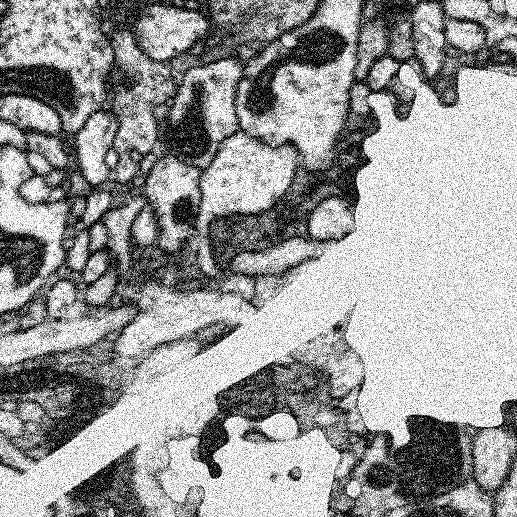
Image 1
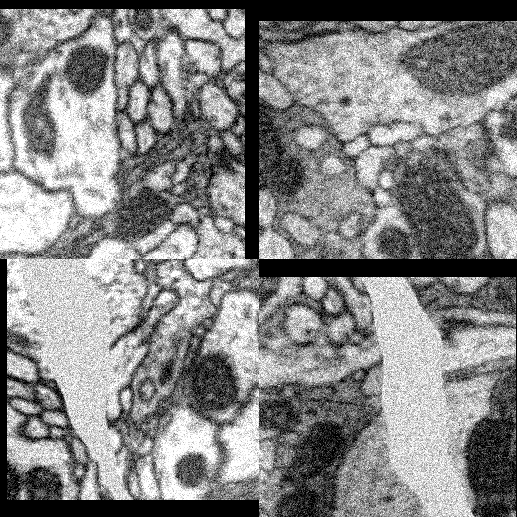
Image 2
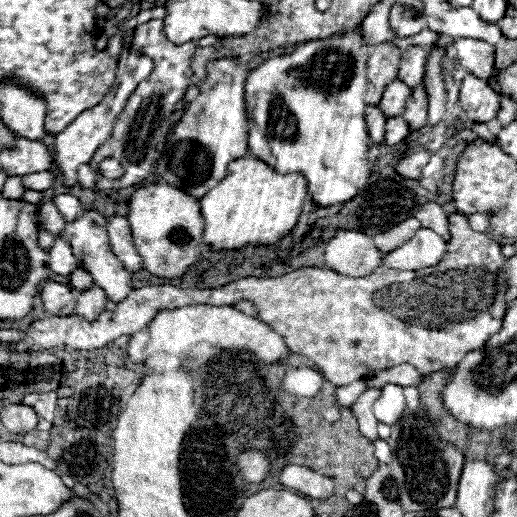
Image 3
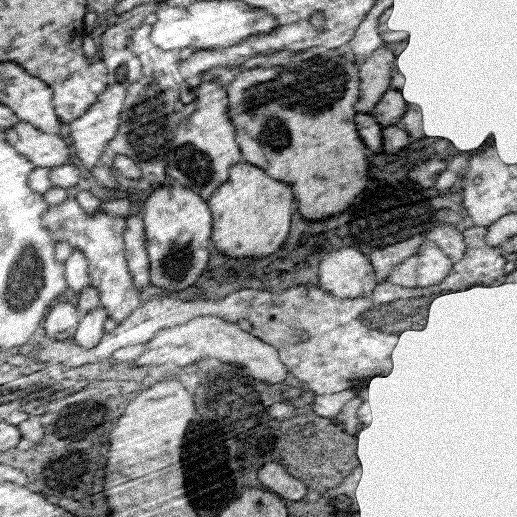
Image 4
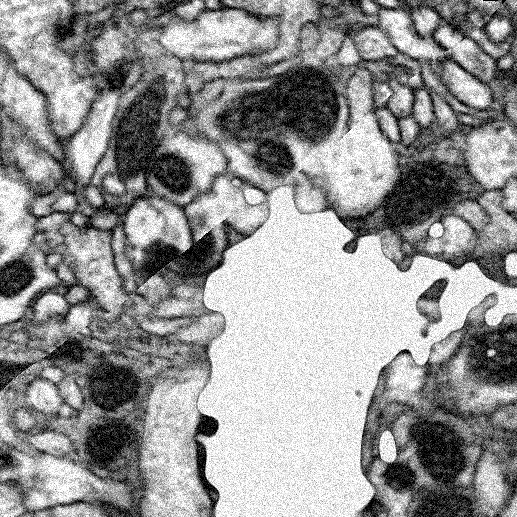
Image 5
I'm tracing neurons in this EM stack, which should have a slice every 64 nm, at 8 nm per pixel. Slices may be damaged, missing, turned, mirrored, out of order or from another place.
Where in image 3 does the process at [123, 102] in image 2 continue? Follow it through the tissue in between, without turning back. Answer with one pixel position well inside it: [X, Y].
[383, 62]

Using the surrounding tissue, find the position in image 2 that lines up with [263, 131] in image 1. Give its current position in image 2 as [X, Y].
[42, 164]

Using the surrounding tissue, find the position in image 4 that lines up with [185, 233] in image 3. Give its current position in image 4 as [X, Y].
[196, 234]

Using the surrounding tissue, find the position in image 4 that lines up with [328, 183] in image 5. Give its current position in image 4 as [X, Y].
[293, 188]

